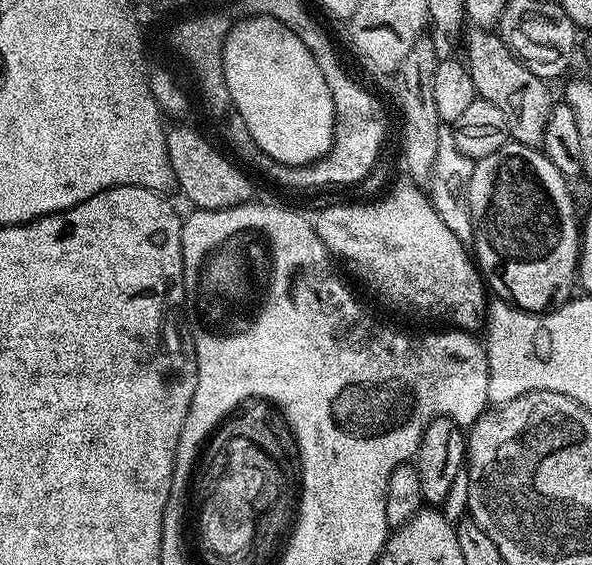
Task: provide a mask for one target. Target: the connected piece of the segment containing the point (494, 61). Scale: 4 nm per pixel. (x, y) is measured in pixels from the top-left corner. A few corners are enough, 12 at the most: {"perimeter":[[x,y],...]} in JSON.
{"perimeter":[[471,26],[461,56],[476,97],[539,148],[553,103],[498,31]]}

